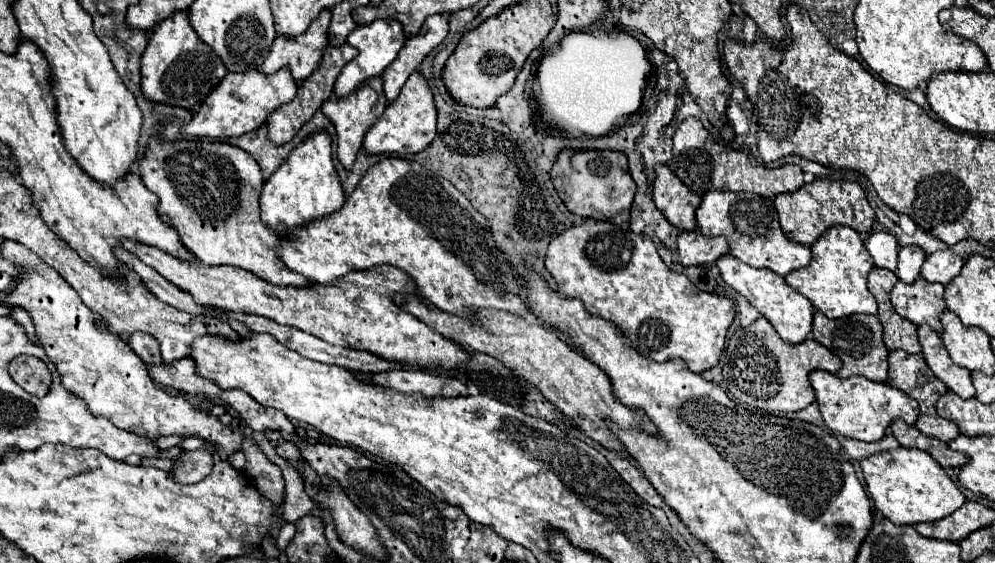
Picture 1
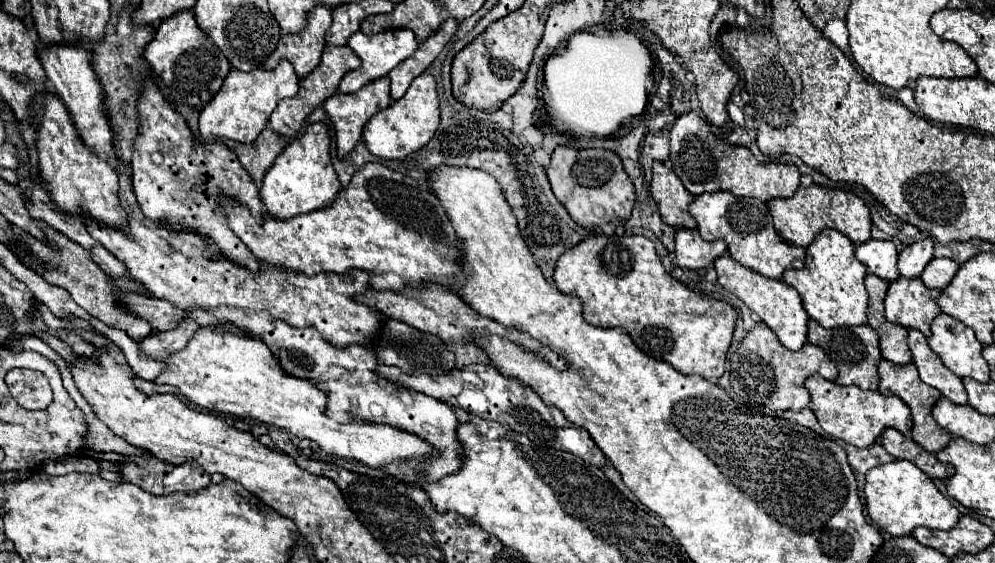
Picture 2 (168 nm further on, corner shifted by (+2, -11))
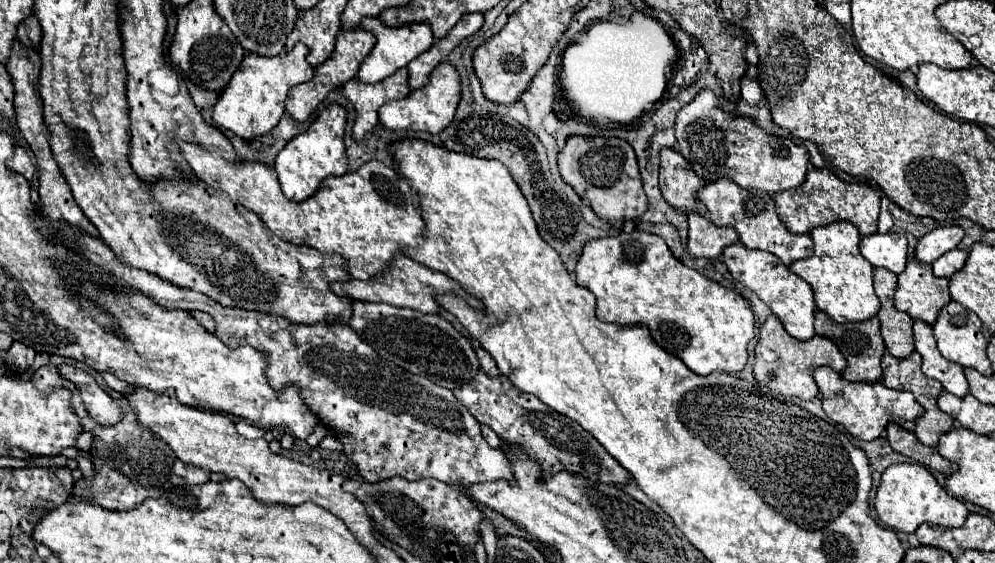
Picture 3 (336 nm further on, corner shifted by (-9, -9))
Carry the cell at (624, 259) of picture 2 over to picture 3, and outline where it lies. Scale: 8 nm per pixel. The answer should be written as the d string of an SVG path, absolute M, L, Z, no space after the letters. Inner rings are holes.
M635 230L631 234L621 232L617 236L587 242L575 268L575 280L579 286L589 288L595 294L599 320L623 326L645 324L651 330L653 340L669 354L681 358L695 374L707 376L717 370L737 374L745 368L749 358L747 346L755 336L755 320L749 302L741 294L705 278L697 270L683 266L671 254L661 236Z

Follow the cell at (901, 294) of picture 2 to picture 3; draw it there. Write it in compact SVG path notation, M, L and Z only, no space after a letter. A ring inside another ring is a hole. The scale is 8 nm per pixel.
M909 258L905 270L897 276L897 290L895 290L895 306L901 312L907 312L911 318L919 318L927 324L935 324L935 318L939 314L939 310L951 300L949 296L949 280L945 278L937 278L931 270L931 264L919 262L917 258Z

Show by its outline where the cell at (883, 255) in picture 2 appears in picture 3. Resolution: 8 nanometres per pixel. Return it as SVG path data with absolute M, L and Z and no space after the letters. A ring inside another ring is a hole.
M895 232L887 234L871 234L863 236L859 242L861 254L877 268L883 266L895 274L901 274L905 270L907 262L907 238Z

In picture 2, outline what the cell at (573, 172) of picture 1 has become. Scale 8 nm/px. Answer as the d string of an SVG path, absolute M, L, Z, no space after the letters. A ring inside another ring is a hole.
M558 146L546 172L554 196L578 226L610 236L614 234L616 226L624 224L630 218L636 196L618 154L610 150L576 150Z

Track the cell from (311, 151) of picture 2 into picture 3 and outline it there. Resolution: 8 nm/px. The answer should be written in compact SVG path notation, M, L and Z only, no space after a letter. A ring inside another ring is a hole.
M329 104L303 134L291 138L285 144L285 148L277 154L275 170L281 182L281 190L289 200L301 202L303 198L309 198L311 194L317 192L317 186L323 182L323 178L347 172L347 154L343 144L345 122L347 122L345 108L339 104Z

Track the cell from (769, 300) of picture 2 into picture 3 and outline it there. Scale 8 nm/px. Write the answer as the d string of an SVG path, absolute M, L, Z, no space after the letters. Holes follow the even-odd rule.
M735 242L723 250L723 260L733 274L737 282L757 292L757 296L773 310L773 314L783 322L785 330L795 336L797 340L809 340L813 338L813 314L815 314L815 302L813 302L813 290L811 286L793 274L779 258L775 258L771 252L765 250L751 250L743 246L741 242Z

